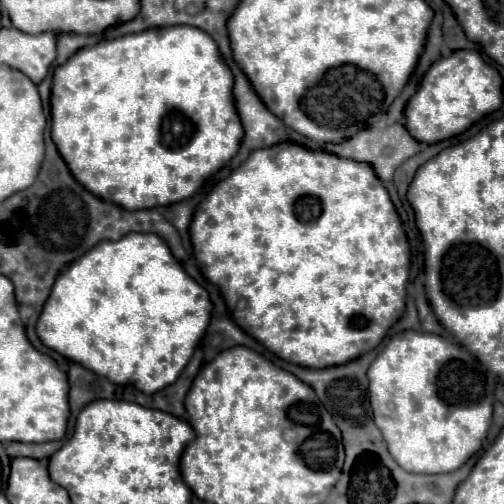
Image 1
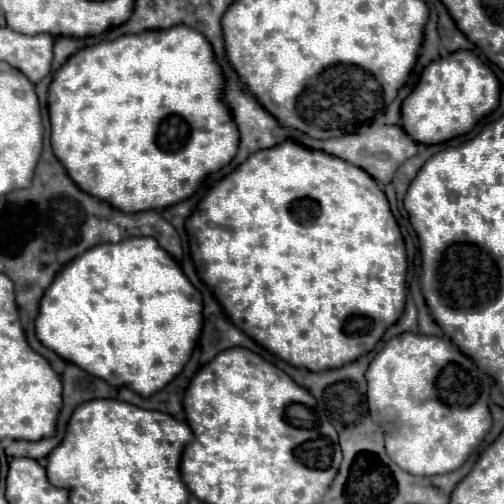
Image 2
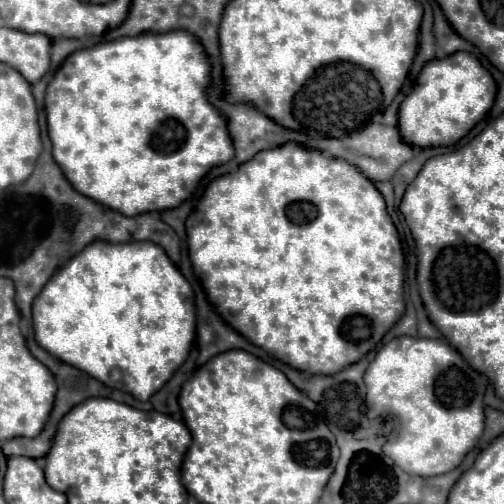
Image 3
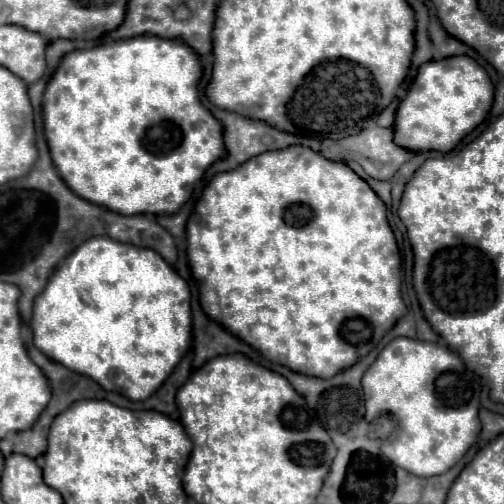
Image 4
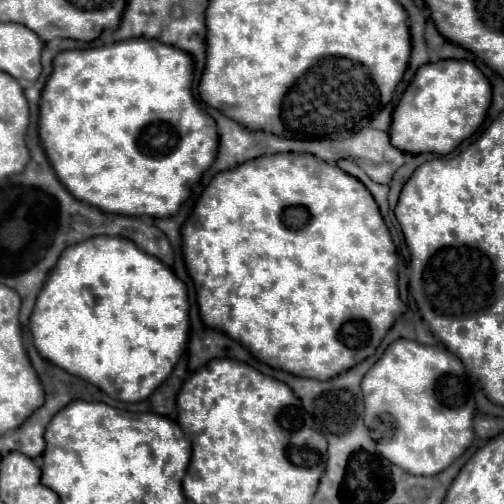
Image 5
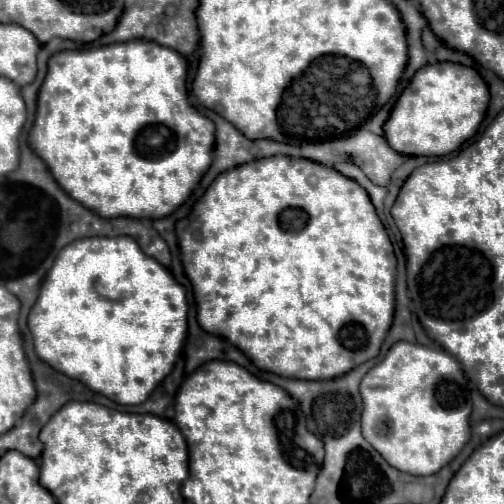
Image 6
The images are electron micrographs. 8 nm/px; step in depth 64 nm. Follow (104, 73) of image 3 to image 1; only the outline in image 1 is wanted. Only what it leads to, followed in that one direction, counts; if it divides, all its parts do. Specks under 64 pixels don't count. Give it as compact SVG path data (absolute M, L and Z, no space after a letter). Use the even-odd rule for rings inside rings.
M192 26L148 28L138 34L126 34L114 40L102 40L94 46L80 48L76 54L68 58L66 64L54 70L54 86L52 86L52 98L50 98L52 100L50 102L52 104L52 140L56 142L58 152L66 160L70 172L94 196L100 196L102 200L110 200L126 210L168 206L168 204L190 198L210 174L226 166L232 160L232 156L238 152L240 142L244 138L244 128L240 124L240 116L232 100L232 86L234 86L234 76L230 68L226 66L226 62L222 60L216 42L206 32L200 32L200 28L192 28Z

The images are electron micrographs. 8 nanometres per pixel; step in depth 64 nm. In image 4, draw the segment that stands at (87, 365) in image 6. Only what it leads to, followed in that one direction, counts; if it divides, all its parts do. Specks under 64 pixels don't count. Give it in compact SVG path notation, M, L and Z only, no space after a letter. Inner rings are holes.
M96 236L76 248L54 270L42 294L36 296L32 332L36 348L52 360L90 376L106 390L120 392L130 400L146 400L162 386L186 354L192 332L190 288L156 250Z

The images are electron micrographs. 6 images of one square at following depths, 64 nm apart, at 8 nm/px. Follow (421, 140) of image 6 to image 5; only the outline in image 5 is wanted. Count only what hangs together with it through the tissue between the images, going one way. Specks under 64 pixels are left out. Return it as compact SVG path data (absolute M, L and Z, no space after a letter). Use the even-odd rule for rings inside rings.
M438 60L418 68L412 84L400 98L390 126L390 140L410 154L450 154L470 138L488 112L492 86L480 68L470 60Z

